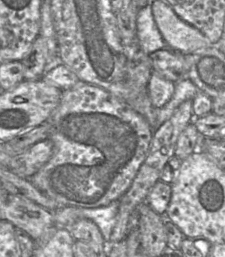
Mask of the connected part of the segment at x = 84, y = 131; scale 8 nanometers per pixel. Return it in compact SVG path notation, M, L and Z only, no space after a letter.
M80 80L70 89L62 91L59 105L46 122L49 125L48 139L50 139L53 143L53 153L47 163L45 163L34 175L32 175L29 180L38 190L55 201L58 207L74 206L96 208L107 206L112 201L119 200L129 189L140 166L146 159L154 133L154 130L149 125L145 117L133 110L125 102L99 86L91 85Z

